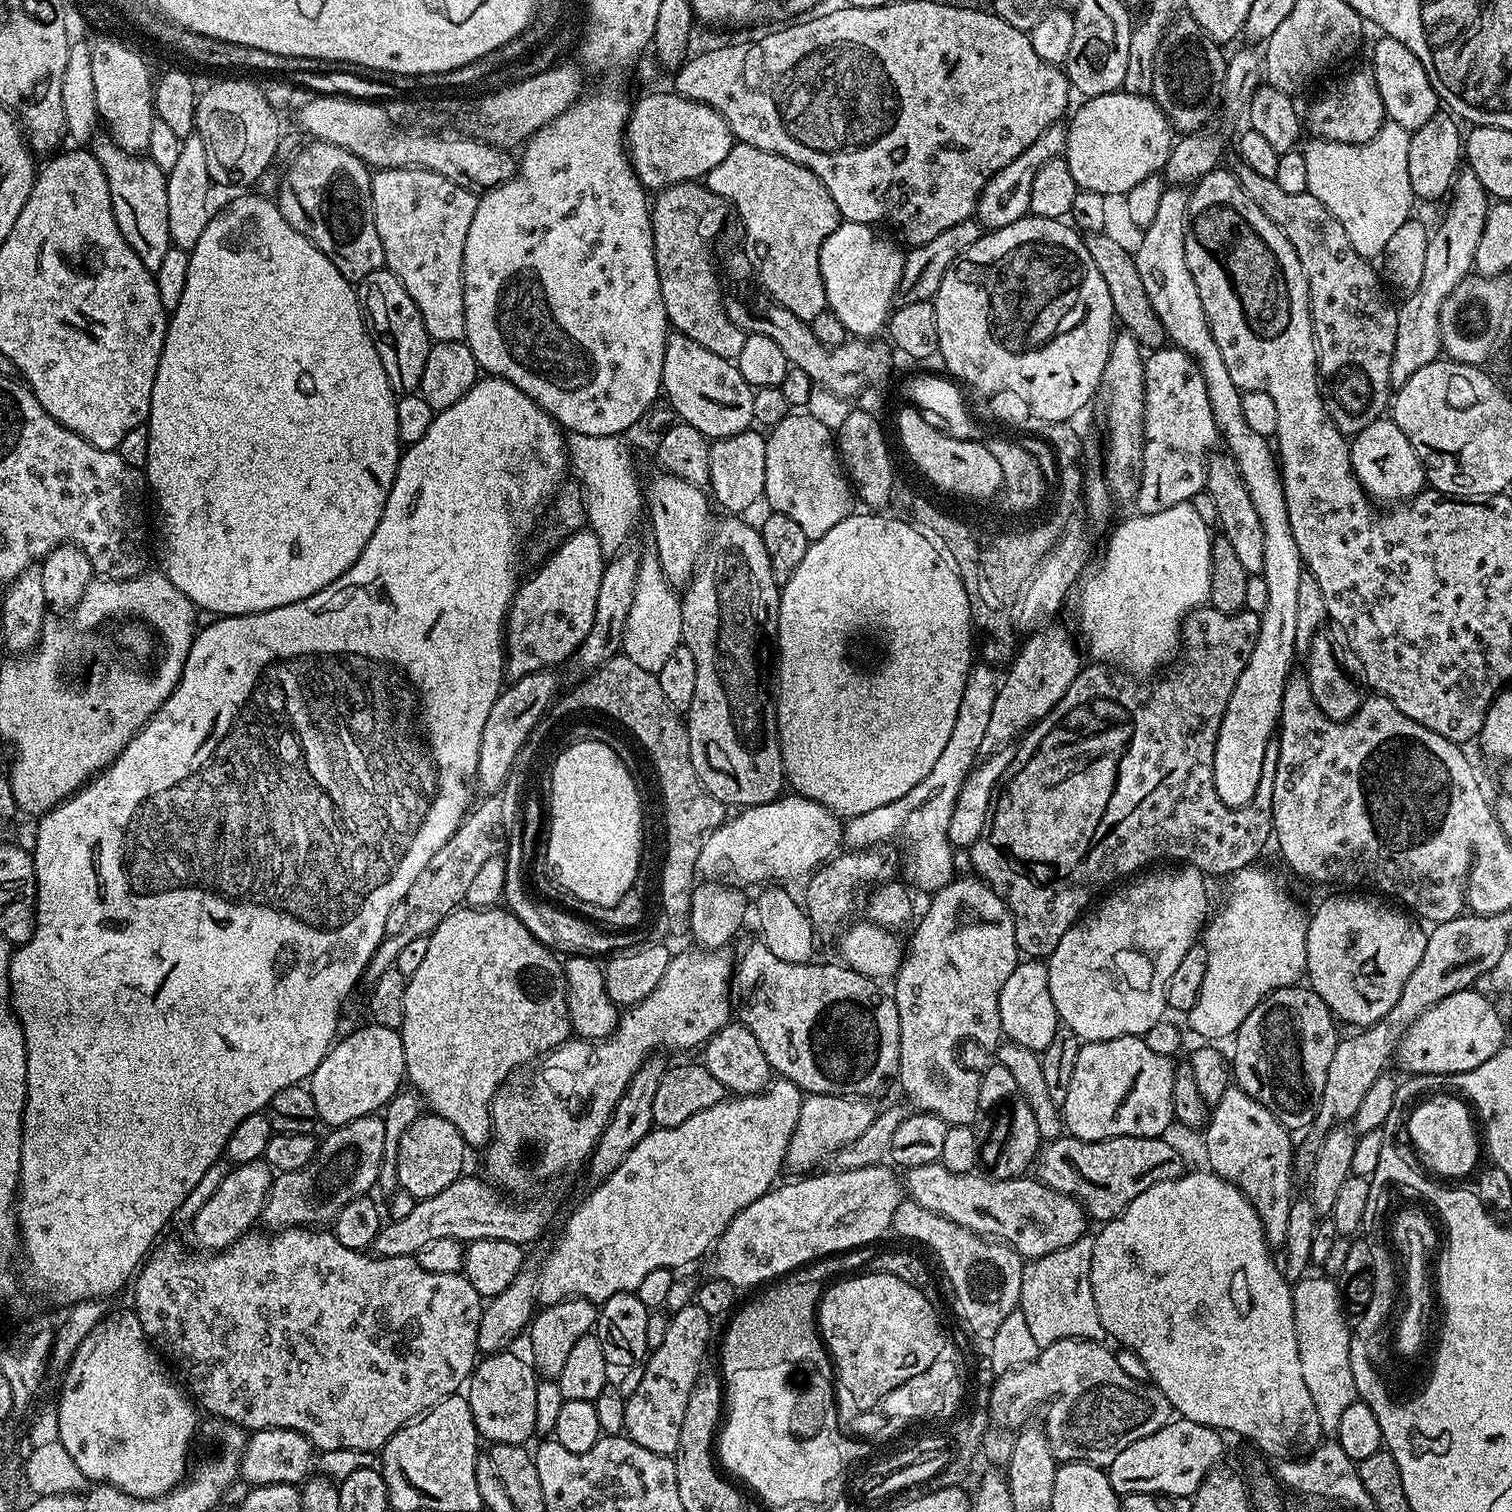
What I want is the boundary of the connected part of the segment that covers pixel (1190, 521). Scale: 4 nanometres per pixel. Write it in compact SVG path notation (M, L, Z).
M1189 502L1170 506L1170 510L1162 510L1158 514L1142 516L1132 514L1129 520L1124 520L1112 532L1112 538L1108 542L1108 549L1104 552L1104 561L1100 564L1100 569L1093 576L1085 575L1080 588L1080 605L1076 612L1080 615L1080 632L1088 639L1088 652L1092 655L1093 661L1107 664L1113 668L1119 668L1129 674L1144 674L1140 672L1152 672L1155 668L1163 669L1173 663L1172 655L1177 655L1182 644L1182 625L1185 616L1193 612L1195 608L1203 608L1208 604L1210 594L1210 546L1212 545L1213 533L1208 532L1208 524L1200 517L1200 512L1196 509L1195 503Z

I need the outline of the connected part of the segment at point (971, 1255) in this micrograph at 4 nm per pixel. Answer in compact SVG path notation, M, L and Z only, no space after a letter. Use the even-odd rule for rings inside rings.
M911 1198L901 1199L898 1210L894 1210L891 1231L897 1232L904 1240L925 1244L936 1255L956 1295L956 1316L970 1335L991 1342L998 1326L1012 1311L1019 1309L1025 1261L1009 1244L979 1236L977 1232L950 1222L934 1210L926 1210L926 1206L918 1206L918 1202Z

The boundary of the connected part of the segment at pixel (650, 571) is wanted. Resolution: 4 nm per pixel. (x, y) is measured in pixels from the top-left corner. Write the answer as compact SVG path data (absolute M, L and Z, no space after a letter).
M648 550L640 557L638 566L638 578L634 582L634 602L630 602L630 614L626 618L626 630L624 631L623 655L630 658L630 662L638 662L642 670L650 670L658 673L670 658L670 653L682 643L684 635L682 634L682 610L680 609L681 597L676 596L674 589L668 585L669 577L662 570L660 558L655 551Z

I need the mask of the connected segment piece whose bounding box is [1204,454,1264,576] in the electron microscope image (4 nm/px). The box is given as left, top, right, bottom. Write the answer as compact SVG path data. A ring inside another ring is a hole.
M1213 454L1208 457L1208 469L1204 479L1206 496L1212 499L1216 507L1216 516L1220 519L1219 531L1234 545L1234 554L1246 566L1249 576L1259 576L1263 573L1262 522L1258 518L1258 510L1254 510L1254 502L1250 502L1250 490L1246 490L1246 482L1242 480L1242 470L1238 470L1238 462L1231 454Z

